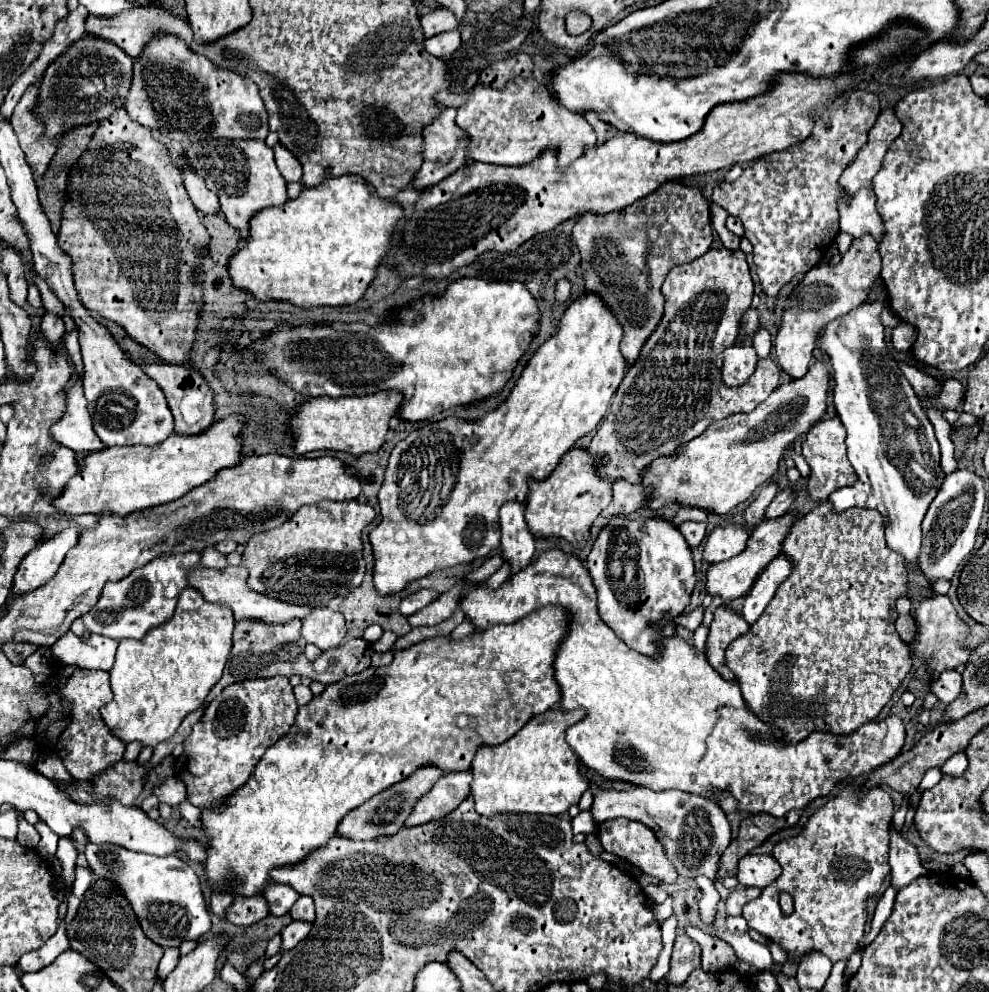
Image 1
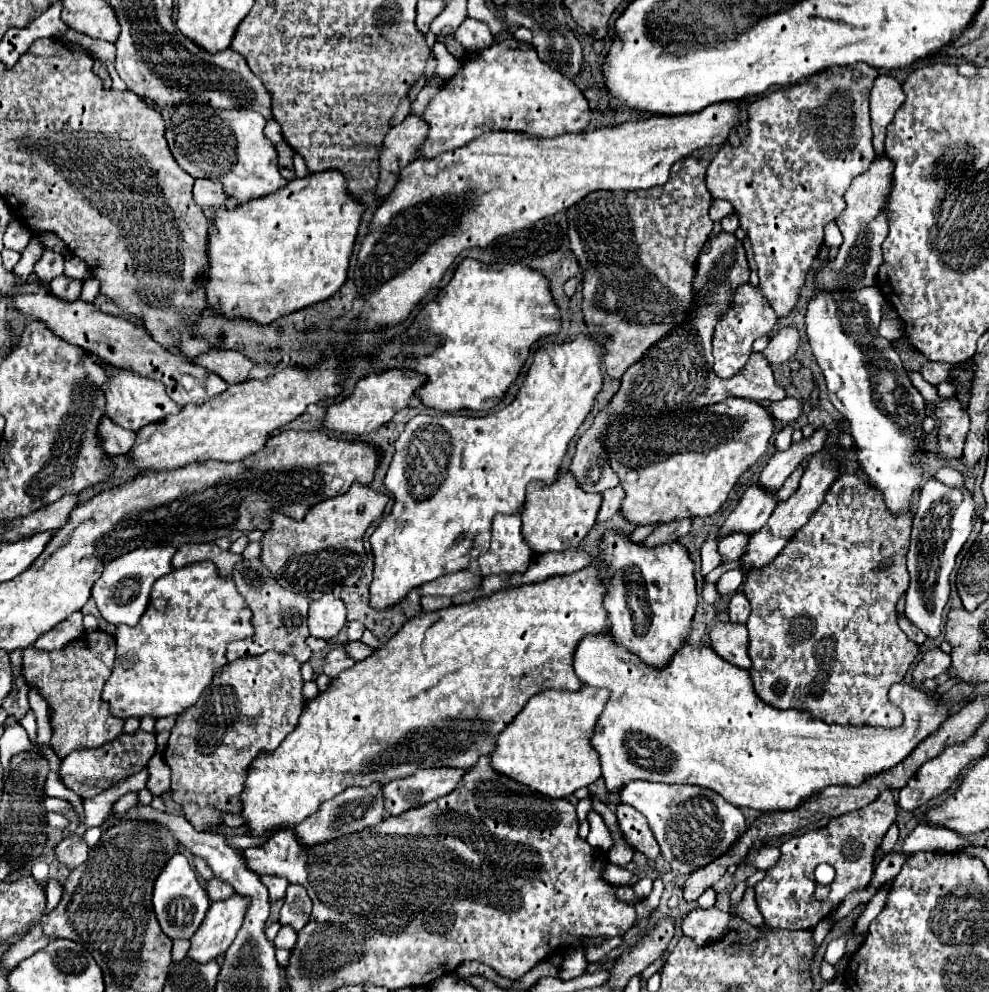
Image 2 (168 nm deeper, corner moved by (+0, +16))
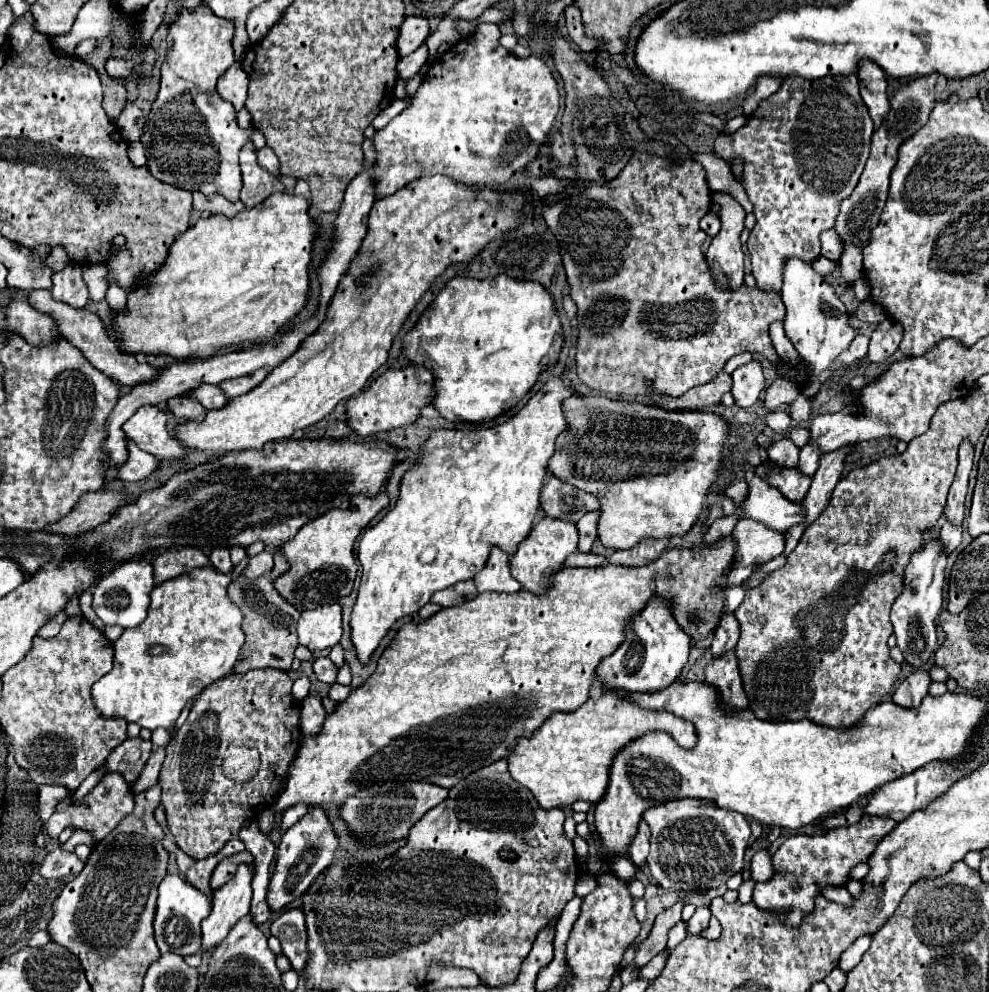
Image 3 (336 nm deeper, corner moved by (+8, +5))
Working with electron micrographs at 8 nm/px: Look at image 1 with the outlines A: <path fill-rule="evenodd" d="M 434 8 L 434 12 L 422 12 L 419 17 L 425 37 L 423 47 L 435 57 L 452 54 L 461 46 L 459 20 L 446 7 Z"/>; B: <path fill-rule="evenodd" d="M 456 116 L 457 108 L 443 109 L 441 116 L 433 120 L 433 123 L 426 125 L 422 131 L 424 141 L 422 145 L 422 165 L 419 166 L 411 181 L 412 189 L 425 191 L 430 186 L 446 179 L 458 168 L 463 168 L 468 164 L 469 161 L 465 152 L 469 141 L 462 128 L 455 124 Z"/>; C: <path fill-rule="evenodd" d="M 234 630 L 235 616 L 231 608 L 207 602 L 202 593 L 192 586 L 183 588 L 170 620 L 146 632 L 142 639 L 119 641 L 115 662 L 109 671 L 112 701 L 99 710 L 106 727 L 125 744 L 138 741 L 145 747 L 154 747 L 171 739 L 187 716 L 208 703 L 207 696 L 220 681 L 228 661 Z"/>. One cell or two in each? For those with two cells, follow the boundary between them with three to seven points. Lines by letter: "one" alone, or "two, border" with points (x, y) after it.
A: two, border (458, 29), (449, 29), (425, 38)
B: one
C: one

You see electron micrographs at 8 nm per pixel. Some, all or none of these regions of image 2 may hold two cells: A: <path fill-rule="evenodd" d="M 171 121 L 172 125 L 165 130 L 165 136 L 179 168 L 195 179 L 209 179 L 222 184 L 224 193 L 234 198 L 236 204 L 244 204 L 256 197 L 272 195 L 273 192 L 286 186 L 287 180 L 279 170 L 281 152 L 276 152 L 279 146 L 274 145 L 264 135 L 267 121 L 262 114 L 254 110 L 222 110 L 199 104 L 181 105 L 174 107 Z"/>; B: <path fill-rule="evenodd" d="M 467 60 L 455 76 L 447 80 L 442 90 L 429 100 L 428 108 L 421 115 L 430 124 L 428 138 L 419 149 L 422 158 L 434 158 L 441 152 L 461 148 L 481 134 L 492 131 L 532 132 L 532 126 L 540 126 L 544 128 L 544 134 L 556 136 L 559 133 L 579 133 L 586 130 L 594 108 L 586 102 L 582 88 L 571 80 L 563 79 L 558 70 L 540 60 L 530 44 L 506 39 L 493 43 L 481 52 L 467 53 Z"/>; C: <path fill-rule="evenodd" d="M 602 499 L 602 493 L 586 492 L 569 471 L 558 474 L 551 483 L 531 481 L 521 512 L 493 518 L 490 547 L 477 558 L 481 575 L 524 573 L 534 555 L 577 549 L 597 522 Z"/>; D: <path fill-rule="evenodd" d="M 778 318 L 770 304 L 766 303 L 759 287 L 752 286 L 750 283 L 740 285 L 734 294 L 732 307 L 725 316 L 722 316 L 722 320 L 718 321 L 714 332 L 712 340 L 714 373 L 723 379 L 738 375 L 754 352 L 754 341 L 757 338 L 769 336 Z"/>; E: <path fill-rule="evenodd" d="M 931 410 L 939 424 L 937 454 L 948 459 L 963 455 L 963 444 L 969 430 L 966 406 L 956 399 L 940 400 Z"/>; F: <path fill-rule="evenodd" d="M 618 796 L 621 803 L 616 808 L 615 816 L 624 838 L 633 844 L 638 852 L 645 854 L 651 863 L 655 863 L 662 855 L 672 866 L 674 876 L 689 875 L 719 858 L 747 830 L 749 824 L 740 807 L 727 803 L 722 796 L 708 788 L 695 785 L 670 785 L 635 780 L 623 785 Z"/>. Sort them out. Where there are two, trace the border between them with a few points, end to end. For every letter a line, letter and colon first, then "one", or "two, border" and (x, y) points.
A: one
B: one
C: two, border (521, 512), (522, 533), (535, 554)
D: one
E: one
F: two, border (621, 803), (633, 806), (645, 817), (661, 854)

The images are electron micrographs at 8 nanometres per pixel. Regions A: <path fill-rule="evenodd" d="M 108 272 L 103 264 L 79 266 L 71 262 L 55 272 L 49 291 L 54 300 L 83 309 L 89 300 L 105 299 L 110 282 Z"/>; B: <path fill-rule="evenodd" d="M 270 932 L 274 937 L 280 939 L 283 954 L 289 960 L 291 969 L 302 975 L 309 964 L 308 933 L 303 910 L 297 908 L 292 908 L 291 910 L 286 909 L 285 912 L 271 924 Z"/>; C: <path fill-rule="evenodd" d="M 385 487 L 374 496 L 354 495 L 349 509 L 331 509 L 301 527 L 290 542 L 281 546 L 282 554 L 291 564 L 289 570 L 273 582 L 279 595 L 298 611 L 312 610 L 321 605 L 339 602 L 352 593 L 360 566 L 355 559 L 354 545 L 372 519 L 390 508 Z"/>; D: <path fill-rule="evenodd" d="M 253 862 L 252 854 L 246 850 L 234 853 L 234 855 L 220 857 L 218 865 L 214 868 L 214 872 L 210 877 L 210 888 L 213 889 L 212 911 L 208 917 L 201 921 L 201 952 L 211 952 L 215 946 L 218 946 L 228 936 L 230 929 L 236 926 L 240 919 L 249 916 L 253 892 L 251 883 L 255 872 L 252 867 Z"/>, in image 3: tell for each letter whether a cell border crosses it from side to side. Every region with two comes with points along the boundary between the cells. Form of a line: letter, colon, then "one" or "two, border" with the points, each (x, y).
A: two, border (81, 266), (82, 278), (87, 287), (89, 299)
B: one
C: one
D: two, border (251, 867), (247, 863), (241, 862), (236, 867), (233, 875), (225, 883), (213, 890)

